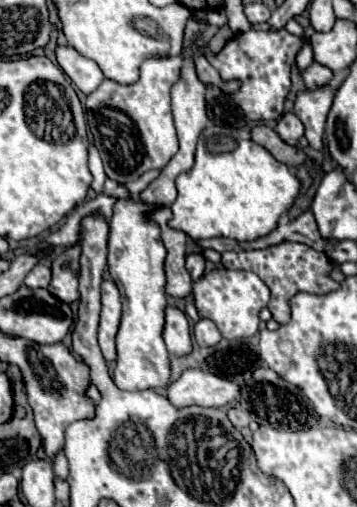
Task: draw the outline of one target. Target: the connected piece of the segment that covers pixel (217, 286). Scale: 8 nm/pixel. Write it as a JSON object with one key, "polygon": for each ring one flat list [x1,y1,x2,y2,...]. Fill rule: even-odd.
{"polygon":[[216,269,210,275,204,275,198,283,194,283,192,293,200,315,212,319,218,325,224,339,252,337,260,325,258,311,266,307,270,297,268,287,252,271,228,271,228,269]]}

